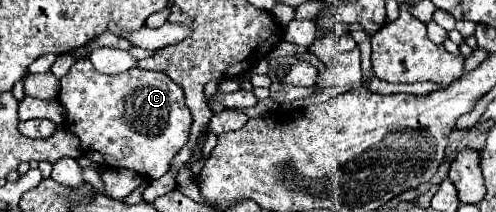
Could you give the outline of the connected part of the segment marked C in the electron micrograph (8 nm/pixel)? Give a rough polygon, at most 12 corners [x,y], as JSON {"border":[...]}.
{"border":[[165,73],[61,79],[83,155],[149,179],[189,139],[183,91]]}

